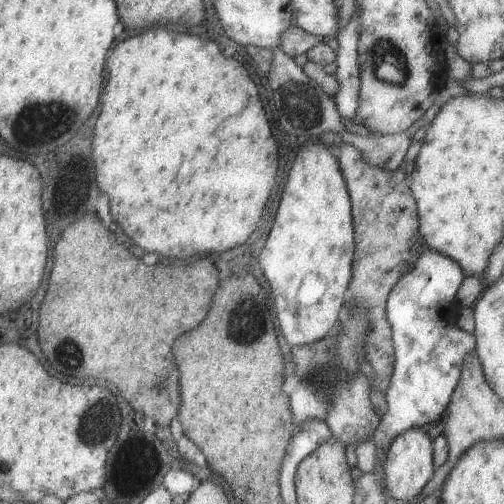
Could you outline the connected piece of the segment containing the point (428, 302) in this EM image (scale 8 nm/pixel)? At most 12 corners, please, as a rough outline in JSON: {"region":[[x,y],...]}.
{"region":[[426,246],[387,295],[394,359],[387,444],[440,422],[474,335],[454,319],[464,277]]}

